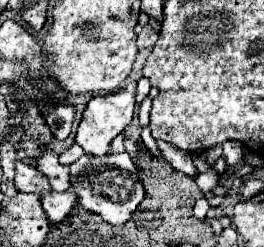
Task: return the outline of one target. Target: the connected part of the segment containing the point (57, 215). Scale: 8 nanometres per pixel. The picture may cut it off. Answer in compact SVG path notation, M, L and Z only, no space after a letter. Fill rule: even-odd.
M50 190L48 194L42 194L42 208L52 224L64 220L66 214L74 208L74 202L76 202L76 194L70 190L64 192Z

